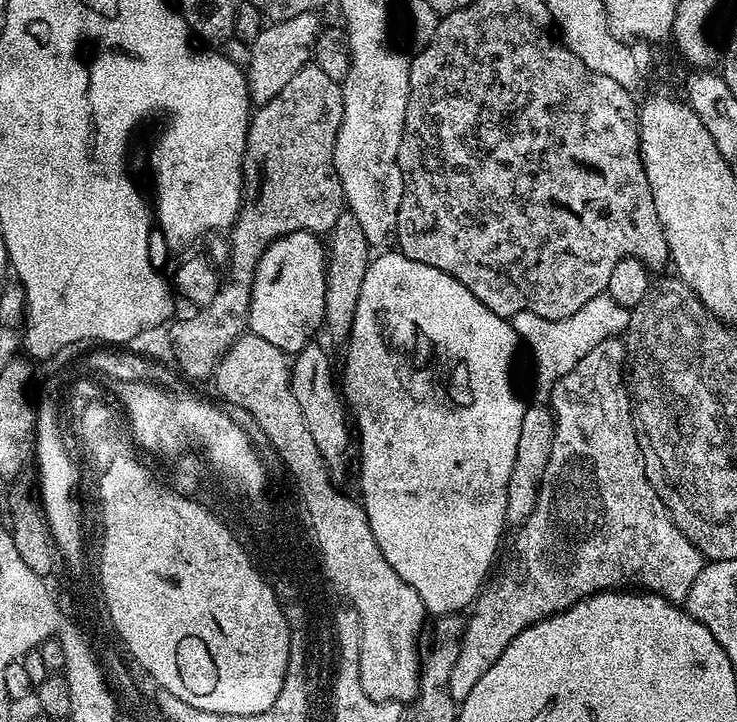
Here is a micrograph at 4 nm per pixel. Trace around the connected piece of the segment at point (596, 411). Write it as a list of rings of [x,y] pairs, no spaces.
[[[613,338],[598,342],[598,346],[594,346],[594,350],[590,350],[590,354],[586,354],[586,358],[582,358],[582,362],[578,362],[578,366],[574,366],[574,370],[570,370],[570,374],[558,378],[558,382],[551,390],[550,399],[552,399],[550,401],[552,415],[556,417],[550,462],[546,462],[546,474],[543,482],[540,483],[540,493],[534,502],[534,510],[530,510],[524,523],[515,529],[516,537],[512,540],[512,557],[509,558],[504,573],[496,581],[493,579],[481,591],[471,609],[471,612],[473,611],[472,617],[470,615],[467,617],[462,642],[458,650],[458,662],[454,662],[454,670],[450,670],[450,682],[448,683],[448,693],[457,702],[464,700],[466,694],[470,694],[470,690],[474,690],[474,682],[478,682],[478,678],[482,678],[482,674],[486,674],[486,670],[490,670],[490,666],[494,666],[494,662],[498,662],[498,654],[502,654],[502,650],[506,650],[506,646],[510,646],[510,642],[514,638],[518,638],[518,634],[522,634],[522,630],[534,626],[539,620],[545,620],[559,612],[565,612],[570,606],[574,606],[578,601],[584,600],[588,596],[599,592],[620,590],[628,585],[635,586],[645,592],[655,592],[658,596],[665,596],[673,604],[683,605],[687,595],[690,594],[690,588],[694,584],[695,578],[698,577],[706,563],[701,552],[690,542],[690,538],[686,538],[686,534],[682,534],[682,530],[678,530],[678,526],[670,518],[662,498],[658,498],[654,486],[650,486],[650,482],[646,478],[646,466],[643,464],[638,468],[638,464],[636,464],[636,462],[644,462],[644,459],[638,446],[636,428],[632,424],[632,401],[626,387],[626,353],[623,339]]]

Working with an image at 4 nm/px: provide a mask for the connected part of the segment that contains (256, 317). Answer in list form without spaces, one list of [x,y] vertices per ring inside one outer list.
[[[291,232],[266,246],[252,279],[248,303],[251,335],[266,338],[286,354],[303,350],[324,323],[327,269],[326,244],[315,232]]]

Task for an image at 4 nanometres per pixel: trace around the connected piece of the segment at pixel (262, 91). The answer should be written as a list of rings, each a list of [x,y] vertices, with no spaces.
[[[314,11],[269,23],[260,29],[258,38],[247,45],[246,75],[253,105],[270,102],[270,98],[274,98],[274,94],[278,94],[278,90],[282,90],[282,86],[286,86],[286,82],[290,82],[290,78],[313,59],[316,40],[322,31],[320,16],[319,11]]]

